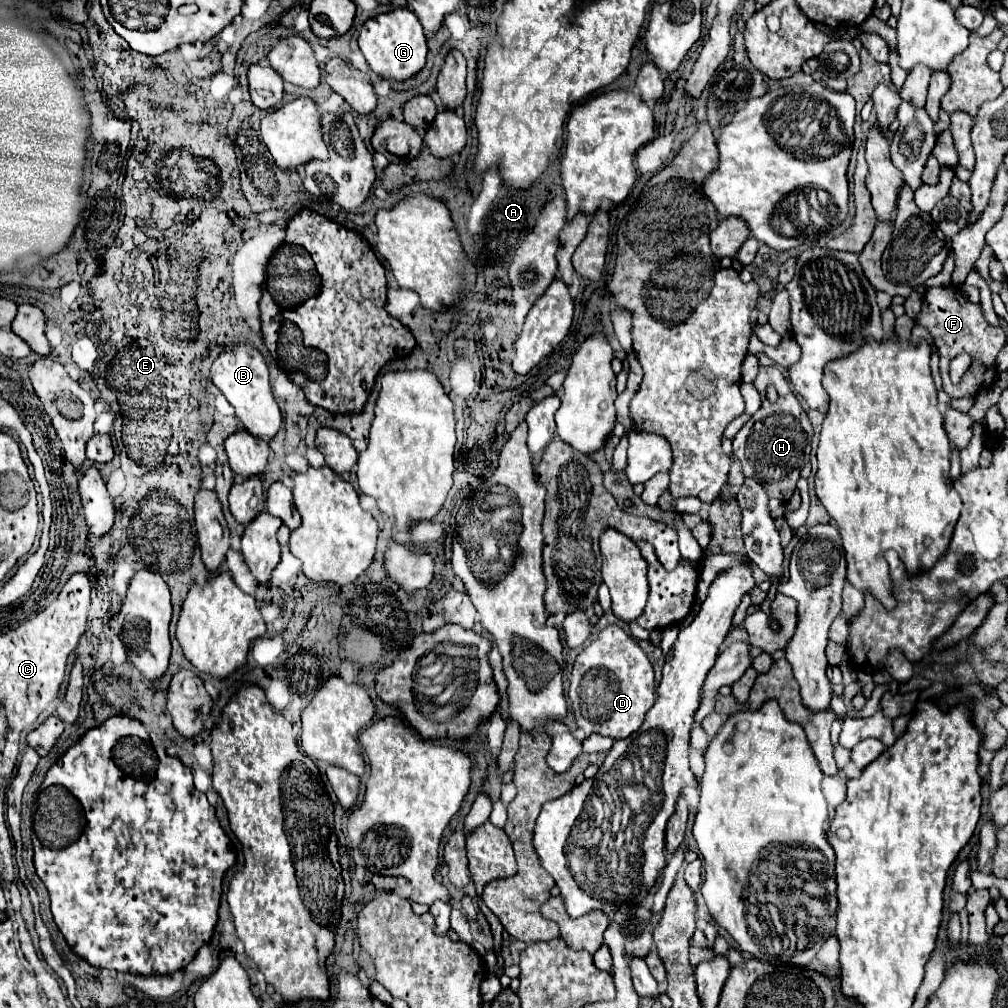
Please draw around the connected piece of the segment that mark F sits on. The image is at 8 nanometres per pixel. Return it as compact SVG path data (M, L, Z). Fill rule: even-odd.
M947 285L947 287L929 287L929 289L925 291L925 295L923 295L923 303L921 303L921 311L919 311L919 315L917 315L917 323L923 325L923 327L931 333L931 337L933 337L933 341L935 341L939 353L941 353L943 389L945 389L945 393L947 393L949 397L959 399L959 397L967 397L967 395L977 395L979 391L983 391L983 389L987 389L987 387L991 387L991 385L995 383L995 379L997 379L997 375L999 375L995 357L997 357L997 353L999 353L999 351L1003 349L1003 345L1005 345L1005 333L1003 333L1003 329L1001 329L999 325L991 325L991 323L985 321L983 311L981 311L981 303L977 303L977 305L975 305L975 303L969 303L969 301L965 299L965 295L961 293L961 289L959 289L959 287L953 287L953 285ZM959 353L969 353L969 355L971 355L973 363L977 363L977 373L965 373L963 379L961 379L957 385L953 385L951 379L949 379L949 363L951 363L951 359L953 359L955 355L959 355Z

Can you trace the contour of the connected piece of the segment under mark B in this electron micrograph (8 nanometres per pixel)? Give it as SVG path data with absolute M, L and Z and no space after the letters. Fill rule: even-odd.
M237 345L235 353L223 351L211 367L211 381L221 389L225 399L233 405L235 415L253 437L265 439L269 443L277 435L281 427L281 411L269 387L267 363L253 345Z

